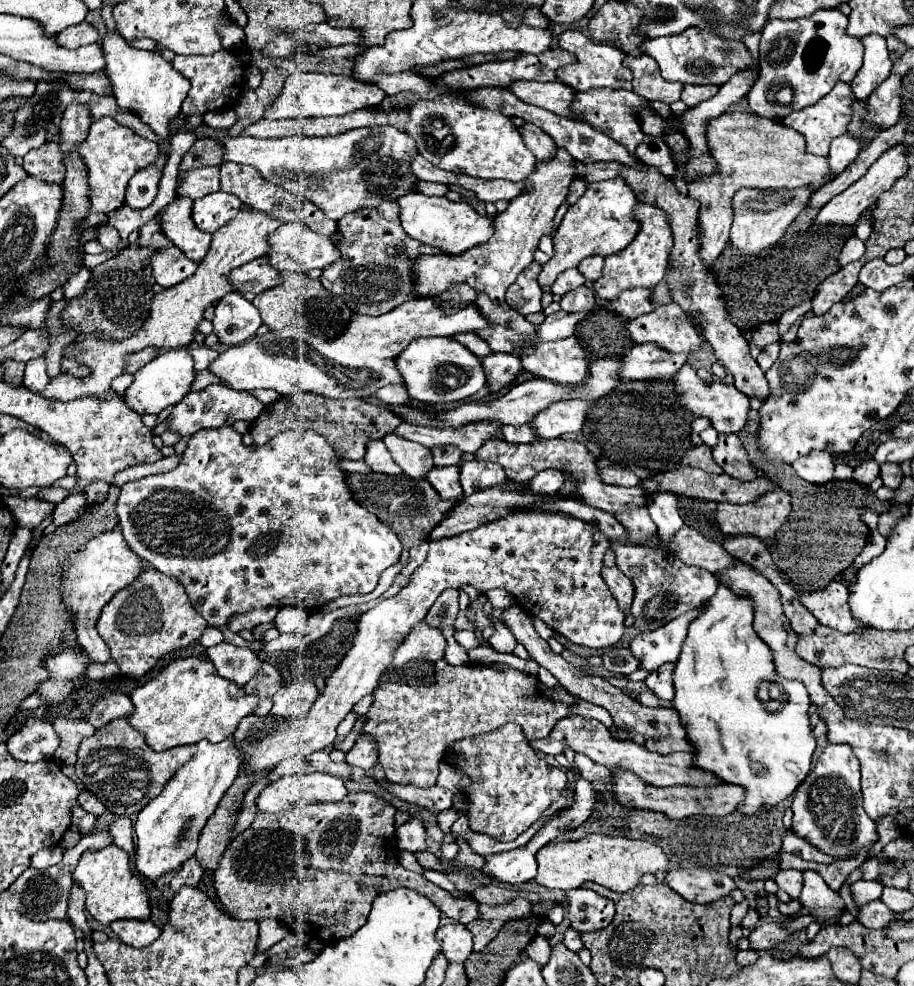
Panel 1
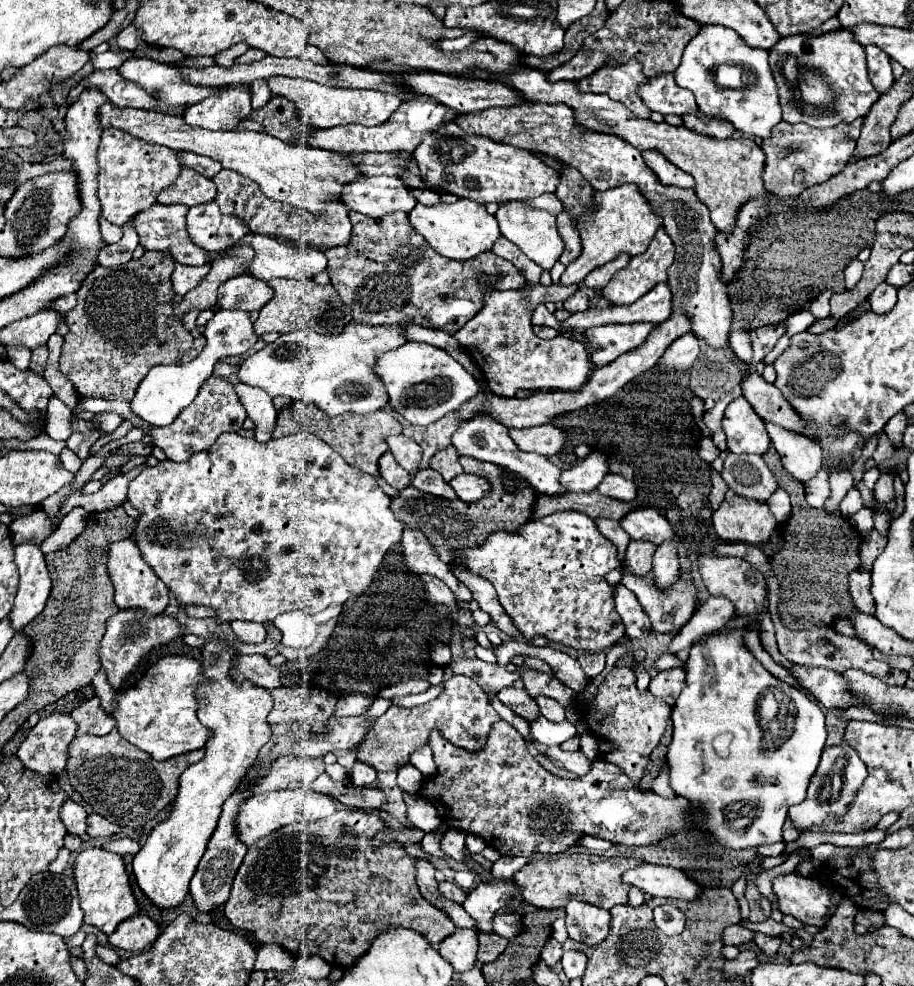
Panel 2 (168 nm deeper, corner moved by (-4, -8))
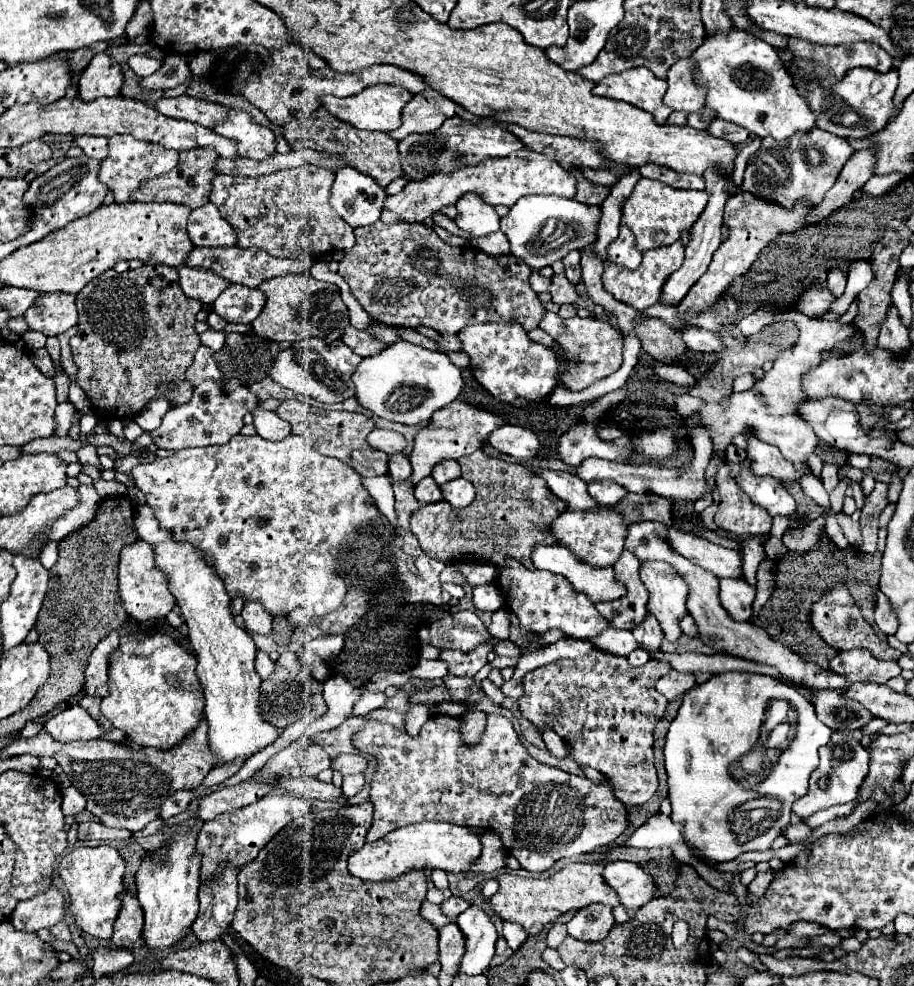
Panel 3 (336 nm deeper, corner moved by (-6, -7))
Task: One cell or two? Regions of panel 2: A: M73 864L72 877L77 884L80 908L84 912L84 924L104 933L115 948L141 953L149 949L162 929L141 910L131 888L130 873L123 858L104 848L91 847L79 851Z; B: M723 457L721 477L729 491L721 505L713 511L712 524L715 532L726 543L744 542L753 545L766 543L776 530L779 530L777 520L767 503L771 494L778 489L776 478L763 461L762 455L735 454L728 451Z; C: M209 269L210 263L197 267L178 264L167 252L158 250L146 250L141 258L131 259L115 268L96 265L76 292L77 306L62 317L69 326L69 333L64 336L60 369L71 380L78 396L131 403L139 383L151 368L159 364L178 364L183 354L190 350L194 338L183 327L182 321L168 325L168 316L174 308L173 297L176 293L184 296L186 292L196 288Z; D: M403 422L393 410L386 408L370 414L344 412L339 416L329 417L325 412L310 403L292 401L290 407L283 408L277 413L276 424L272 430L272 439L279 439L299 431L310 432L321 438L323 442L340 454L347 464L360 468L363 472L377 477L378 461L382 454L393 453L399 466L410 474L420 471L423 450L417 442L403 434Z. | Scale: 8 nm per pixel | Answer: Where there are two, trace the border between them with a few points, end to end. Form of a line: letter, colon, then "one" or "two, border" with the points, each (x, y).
A: two, border (142, 911), (127, 917), (108, 937)
B: two, border (729, 489), (738, 495), (766, 501)
C: two, border (176, 263), (169, 278), (171, 286), (176, 292)
D: two, border (402, 433), (389, 435), (385, 439), (388, 450)

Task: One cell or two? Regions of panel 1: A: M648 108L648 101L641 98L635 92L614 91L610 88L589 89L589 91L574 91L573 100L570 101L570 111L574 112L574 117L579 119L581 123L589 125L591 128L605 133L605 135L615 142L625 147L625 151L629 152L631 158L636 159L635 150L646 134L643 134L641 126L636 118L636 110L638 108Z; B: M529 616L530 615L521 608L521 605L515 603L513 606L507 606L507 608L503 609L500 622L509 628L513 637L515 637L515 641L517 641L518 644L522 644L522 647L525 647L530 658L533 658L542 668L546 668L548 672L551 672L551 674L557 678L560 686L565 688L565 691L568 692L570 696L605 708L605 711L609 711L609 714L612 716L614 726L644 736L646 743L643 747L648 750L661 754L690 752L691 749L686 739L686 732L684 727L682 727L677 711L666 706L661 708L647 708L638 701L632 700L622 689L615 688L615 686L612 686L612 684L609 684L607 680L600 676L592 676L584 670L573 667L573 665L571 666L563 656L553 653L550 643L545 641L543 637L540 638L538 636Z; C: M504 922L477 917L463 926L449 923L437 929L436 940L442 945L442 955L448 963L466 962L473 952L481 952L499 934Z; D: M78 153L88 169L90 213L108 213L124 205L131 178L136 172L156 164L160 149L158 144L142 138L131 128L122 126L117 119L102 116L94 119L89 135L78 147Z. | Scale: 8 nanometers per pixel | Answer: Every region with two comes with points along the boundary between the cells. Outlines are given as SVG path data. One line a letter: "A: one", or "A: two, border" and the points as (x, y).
A: one
B: one
C: two, border (466, 926), (466, 929), (472, 935), (474, 951)
D: one

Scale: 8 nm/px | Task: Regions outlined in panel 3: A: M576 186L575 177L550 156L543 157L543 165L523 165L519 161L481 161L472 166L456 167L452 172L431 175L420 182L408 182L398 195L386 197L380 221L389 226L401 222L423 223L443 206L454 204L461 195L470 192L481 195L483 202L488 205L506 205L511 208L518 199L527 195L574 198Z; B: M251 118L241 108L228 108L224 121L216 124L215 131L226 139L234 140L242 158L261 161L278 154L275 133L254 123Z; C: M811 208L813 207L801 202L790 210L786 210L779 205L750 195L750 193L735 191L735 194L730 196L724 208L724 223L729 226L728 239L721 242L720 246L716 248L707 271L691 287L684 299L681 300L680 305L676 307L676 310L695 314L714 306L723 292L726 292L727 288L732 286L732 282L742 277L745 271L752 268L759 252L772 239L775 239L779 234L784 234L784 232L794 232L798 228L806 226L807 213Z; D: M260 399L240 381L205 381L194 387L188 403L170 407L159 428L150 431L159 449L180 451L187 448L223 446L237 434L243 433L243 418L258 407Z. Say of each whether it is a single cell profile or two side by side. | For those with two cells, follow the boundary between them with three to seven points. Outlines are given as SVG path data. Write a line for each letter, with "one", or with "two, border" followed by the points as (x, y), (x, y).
A: one
B: one
C: one
D: one

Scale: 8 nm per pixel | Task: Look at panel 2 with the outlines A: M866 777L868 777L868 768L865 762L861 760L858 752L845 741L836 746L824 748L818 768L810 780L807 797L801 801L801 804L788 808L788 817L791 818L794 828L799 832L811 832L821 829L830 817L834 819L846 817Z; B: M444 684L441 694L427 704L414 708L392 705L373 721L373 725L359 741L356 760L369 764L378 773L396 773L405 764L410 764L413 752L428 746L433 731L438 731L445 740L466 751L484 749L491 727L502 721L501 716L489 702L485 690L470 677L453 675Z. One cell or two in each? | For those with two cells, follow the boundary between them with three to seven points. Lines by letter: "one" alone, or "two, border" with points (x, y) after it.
A: one
B: one

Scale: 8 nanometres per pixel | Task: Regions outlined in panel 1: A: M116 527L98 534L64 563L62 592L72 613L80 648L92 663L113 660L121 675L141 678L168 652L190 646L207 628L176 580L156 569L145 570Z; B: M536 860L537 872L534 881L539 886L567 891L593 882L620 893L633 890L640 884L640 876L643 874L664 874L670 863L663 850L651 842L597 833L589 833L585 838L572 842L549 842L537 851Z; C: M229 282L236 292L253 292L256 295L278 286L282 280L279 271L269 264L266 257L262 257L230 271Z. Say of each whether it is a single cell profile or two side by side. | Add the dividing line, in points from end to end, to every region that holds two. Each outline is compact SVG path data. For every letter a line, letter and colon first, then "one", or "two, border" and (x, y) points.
A: two, border (143, 569), (133, 583), (122, 588), (99, 612), (95, 629), (108, 648), (111, 659)
B: one
C: one

